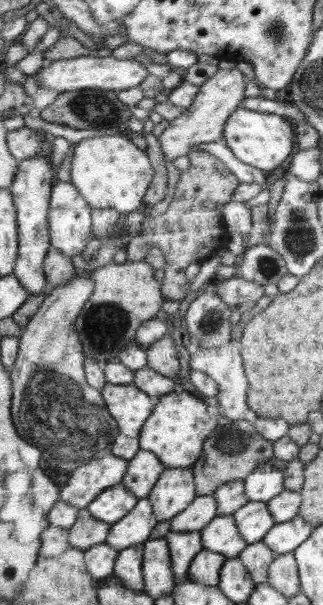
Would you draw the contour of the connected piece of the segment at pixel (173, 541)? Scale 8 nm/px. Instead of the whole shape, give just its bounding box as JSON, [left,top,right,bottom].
[165,531,203,586]

